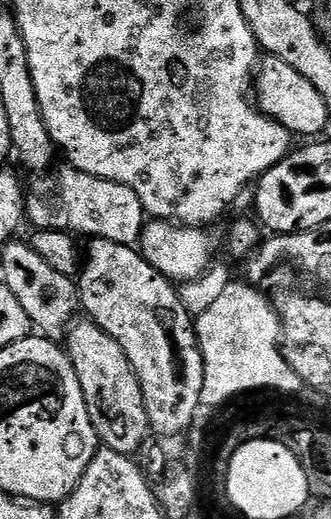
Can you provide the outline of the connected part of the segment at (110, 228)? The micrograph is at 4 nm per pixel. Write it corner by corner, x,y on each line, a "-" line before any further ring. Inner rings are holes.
64,165
60,171
60,196
56,203
48,199
29,198
26,203
26,219
33,228
58,227
77,236
106,239
127,247
139,244
146,226
146,216
138,193
125,183
106,181
90,173
82,173
76,167

